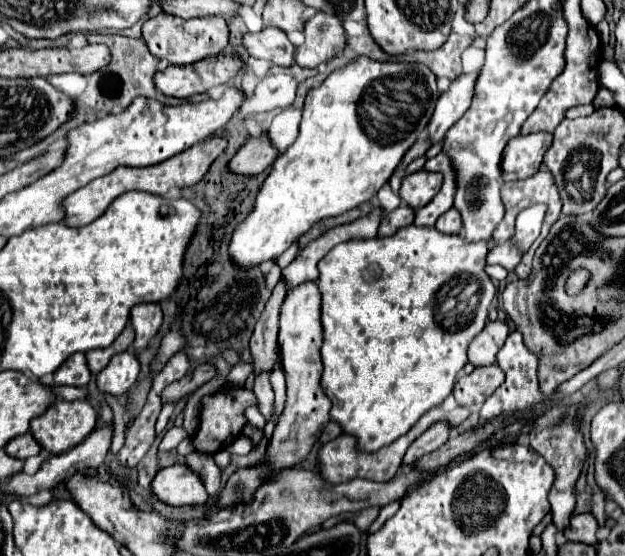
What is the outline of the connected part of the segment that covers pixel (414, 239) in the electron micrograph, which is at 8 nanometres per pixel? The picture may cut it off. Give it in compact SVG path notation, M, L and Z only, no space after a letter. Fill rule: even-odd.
M410 224L390 238L350 240L338 244L318 262L324 330L324 344L320 350L324 362L322 388L332 402L330 418L342 426L344 434L356 438L358 452L376 452L382 446L392 444L396 438L406 434L430 408L440 406L444 398L452 394L456 376L468 362L468 344L484 328L488 306L496 294L492 280L484 272L486 254L486 242L466 244L460 236L446 236L436 228L418 228ZM464 272L478 278L482 302L478 294L476 306L470 312L450 318L444 310L438 310L434 294L450 278Z

